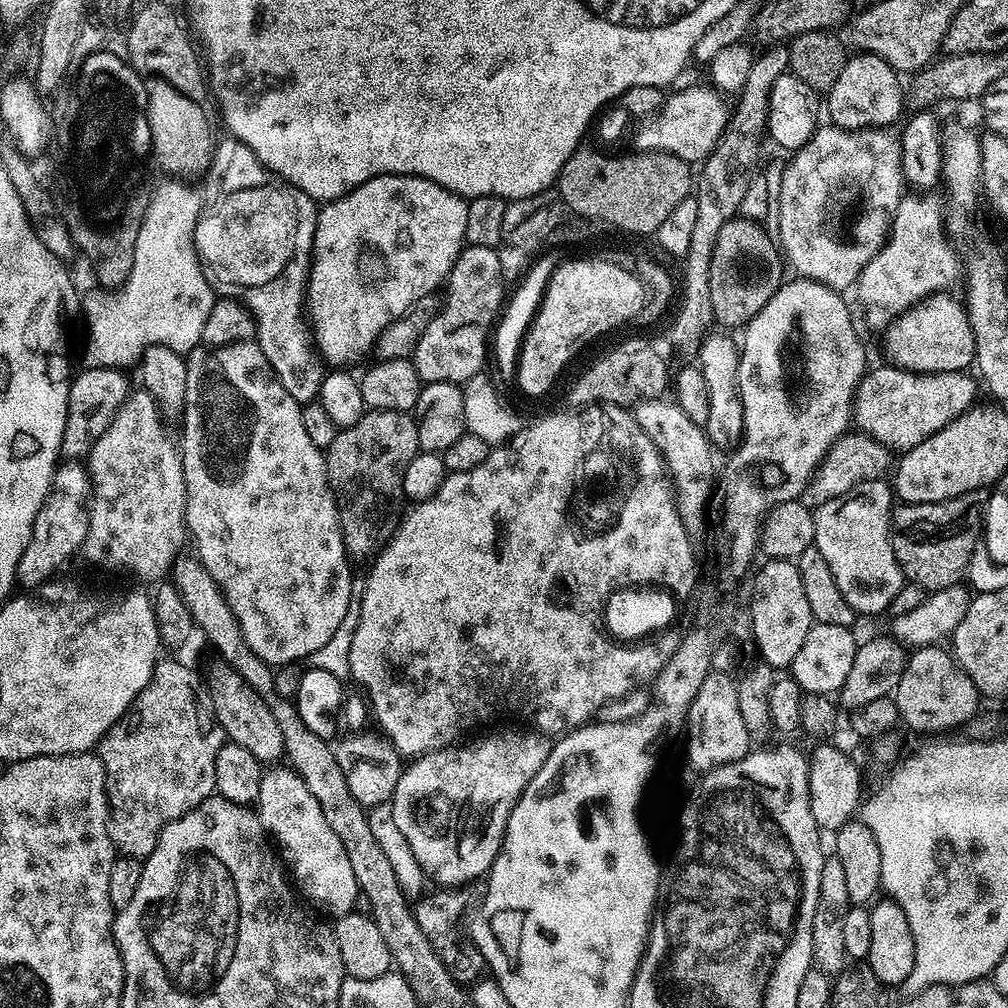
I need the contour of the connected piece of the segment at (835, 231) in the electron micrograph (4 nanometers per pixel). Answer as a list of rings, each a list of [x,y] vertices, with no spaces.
[[[835,126],[817,127],[815,134],[795,153],[796,156],[788,164],[788,169],[780,176],[780,196],[778,192],[778,204],[780,200],[780,236],[778,244],[786,257],[787,263],[797,268],[799,275],[806,280],[817,280],[819,284],[825,284],[837,290],[851,289],[860,277],[866,262],[874,258],[880,247],[884,245],[892,223],[892,215],[906,192],[906,181],[904,171],[900,169],[900,142],[895,135],[891,136],[888,130],[861,130],[859,132],[848,132],[844,128]]]

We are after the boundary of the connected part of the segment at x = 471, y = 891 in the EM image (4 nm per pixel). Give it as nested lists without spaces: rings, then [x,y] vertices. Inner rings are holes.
[[[481,878],[472,880],[469,884],[459,886],[440,886],[435,889],[437,892],[421,895],[415,901],[414,911],[418,926],[422,926],[422,934],[434,946],[434,950],[440,956],[440,960],[446,966],[448,973],[462,986],[471,985],[481,979],[486,965],[484,956],[476,948],[472,940],[472,919],[484,905],[484,899],[488,893],[487,879]]]

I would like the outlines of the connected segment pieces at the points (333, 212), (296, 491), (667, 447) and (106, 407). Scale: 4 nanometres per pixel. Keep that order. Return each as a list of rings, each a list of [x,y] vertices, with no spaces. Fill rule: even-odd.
[[[376,176],[372,180],[367,180],[364,184],[359,184],[358,187],[355,188],[353,192],[348,193],[346,196],[340,196],[337,200],[325,203],[323,207],[319,209],[318,215],[316,217],[316,233],[314,234],[314,242],[312,243],[312,267],[308,270],[308,294],[306,297],[306,308],[310,313],[311,323],[314,325],[314,335],[316,338],[316,344],[318,347],[318,351],[323,357],[325,361],[329,365],[332,366],[344,366],[347,360],[354,360],[360,355],[366,348],[371,349],[373,345],[375,345],[376,339],[378,338],[378,334],[382,334],[382,330],[386,330],[386,326],[390,326],[390,322],[394,322],[396,319],[401,316],[402,313],[408,309],[409,306],[412,305],[410,302],[410,296],[404,296],[404,294],[408,294],[410,290],[404,290],[404,288],[408,288],[410,284],[412,286],[416,286],[416,282],[414,282],[414,278],[412,276],[406,276],[406,274],[400,274],[400,272],[424,272],[424,290],[430,290],[433,293],[439,289],[440,287],[447,281],[448,275],[450,274],[450,270],[454,266],[454,262],[458,258],[458,254],[460,253],[460,249],[465,247],[466,241],[464,239],[464,235],[466,234],[466,210],[468,209],[468,200],[465,197],[459,196],[458,194],[454,194],[450,190],[446,190],[442,186],[438,186],[434,182],[430,182],[426,178],[422,178],[421,176]]]
[[[249,342],[246,344],[227,344],[221,348],[213,348],[211,350],[193,351],[190,359],[187,361],[188,369],[186,370],[186,394],[182,407],[182,414],[184,414],[184,441],[179,441],[178,447],[180,450],[180,461],[184,467],[184,485],[186,486],[186,496],[188,501],[184,507],[184,523],[187,531],[190,533],[190,540],[196,543],[195,555],[206,566],[206,570],[214,578],[214,582],[224,592],[226,602],[230,606],[230,610],[234,610],[234,618],[238,618],[238,626],[242,626],[242,634],[246,638],[246,642],[250,646],[250,650],[258,658],[265,660],[269,666],[292,666],[297,662],[296,660],[304,660],[307,656],[312,656],[315,652],[320,652],[332,639],[336,636],[336,631],[344,624],[344,619],[348,616],[348,607],[353,607],[354,592],[352,596],[352,568],[350,557],[346,549],[344,549],[344,531],[340,529],[340,514],[336,510],[336,499],[332,496],[332,488],[328,485],[328,466],[326,463],[325,453],[318,446],[314,446],[314,442],[310,442],[310,437],[306,435],[306,429],[302,427],[302,414],[300,409],[302,407],[301,401],[290,398],[290,394],[286,390],[286,386],[282,386],[282,382],[274,374],[274,370],[270,366],[270,362],[266,358],[266,354],[262,354],[259,344]]]
[[[641,398],[634,405],[634,417],[641,430],[653,440],[659,448],[664,463],[668,466],[668,474],[672,478],[672,486],[676,494],[676,505],[682,522],[690,530],[696,530],[704,524],[704,511],[708,508],[708,495],[714,492],[714,476],[712,480],[713,445],[708,442],[708,434],[701,425],[690,422],[688,415],[682,411],[672,398]]]
[[[85,367],[83,371],[77,371],[68,385],[68,417],[60,447],[61,457],[68,462],[87,457],[92,445],[98,442],[98,438],[102,438],[102,434],[106,434],[110,422],[114,422],[118,410],[130,395],[128,380],[121,369]]]

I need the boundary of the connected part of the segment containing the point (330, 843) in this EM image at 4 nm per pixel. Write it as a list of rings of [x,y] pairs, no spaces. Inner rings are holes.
[[[272,766],[265,771],[260,787],[258,815],[269,837],[289,852],[288,860],[292,863],[290,876],[297,889],[304,888],[310,899],[329,908],[336,918],[357,907],[358,885],[354,870],[350,870],[350,858],[346,850],[342,850],[338,834],[334,834],[334,830],[330,830],[326,823],[322,806],[318,806],[318,798],[306,790],[306,782],[302,782],[302,778],[291,767]]]

